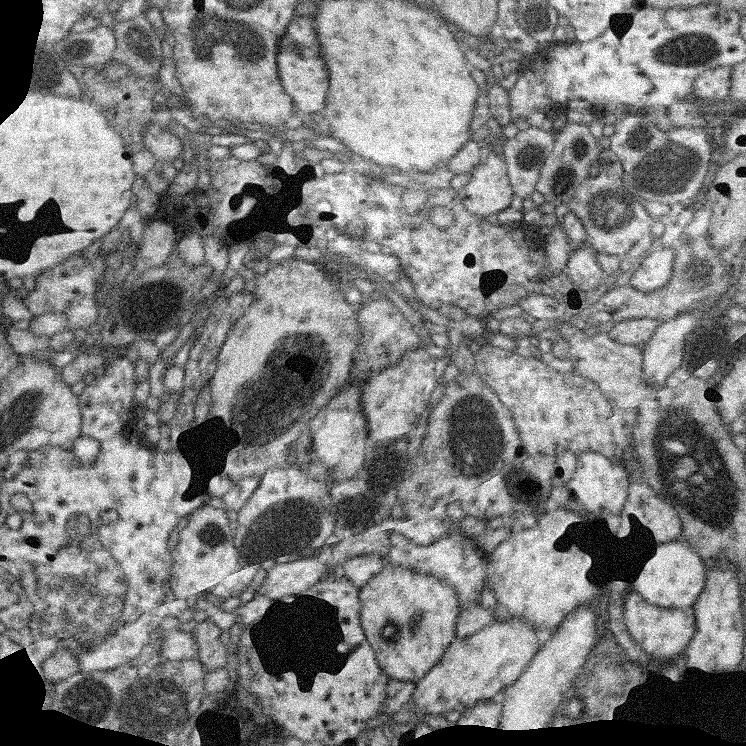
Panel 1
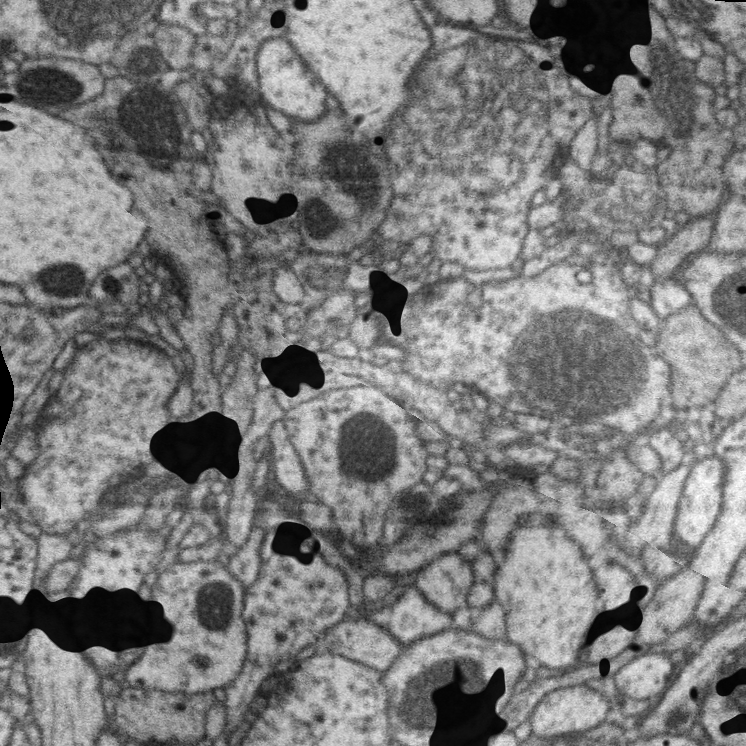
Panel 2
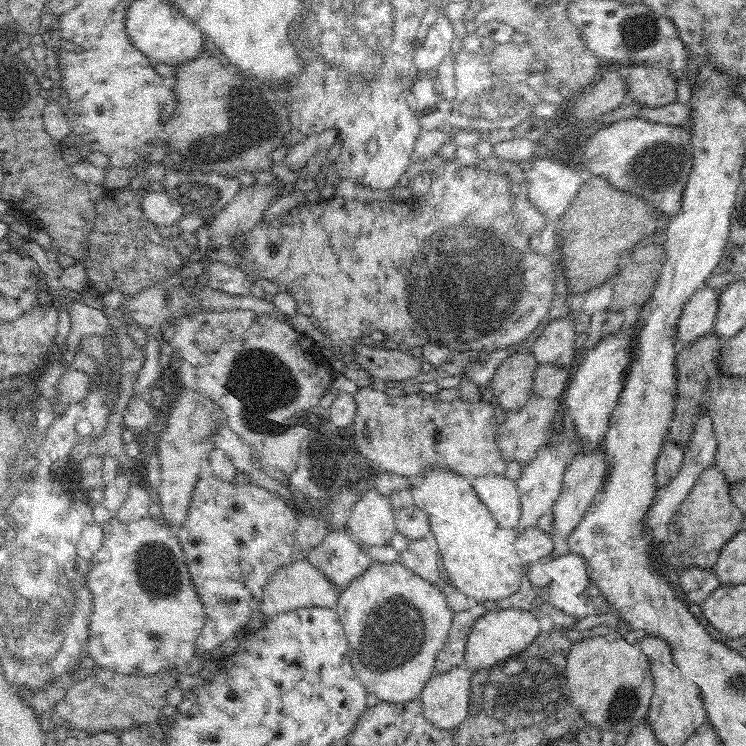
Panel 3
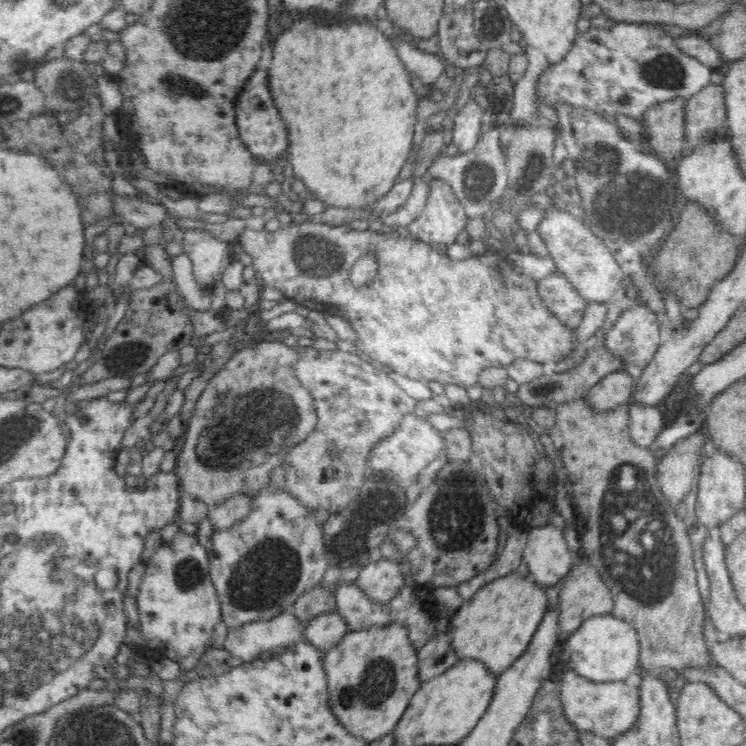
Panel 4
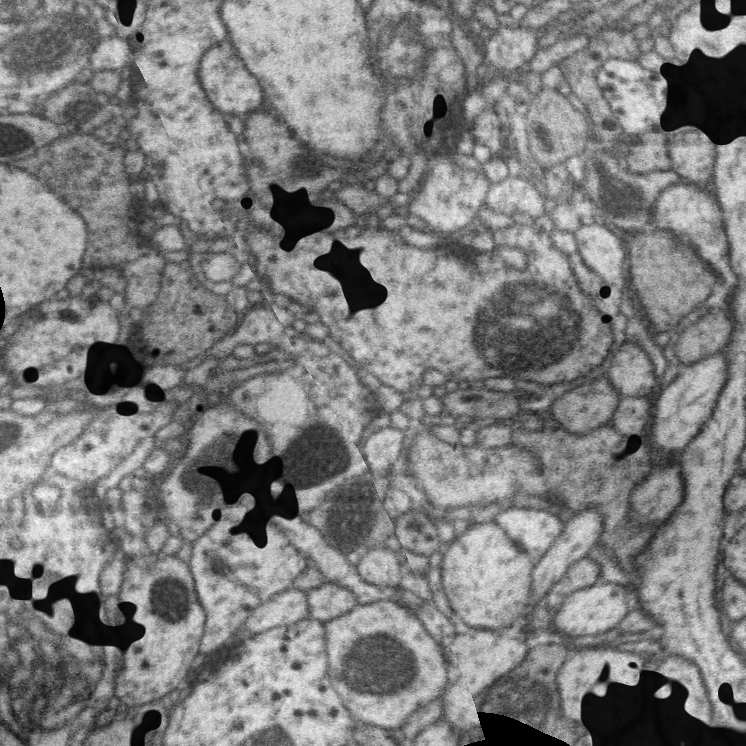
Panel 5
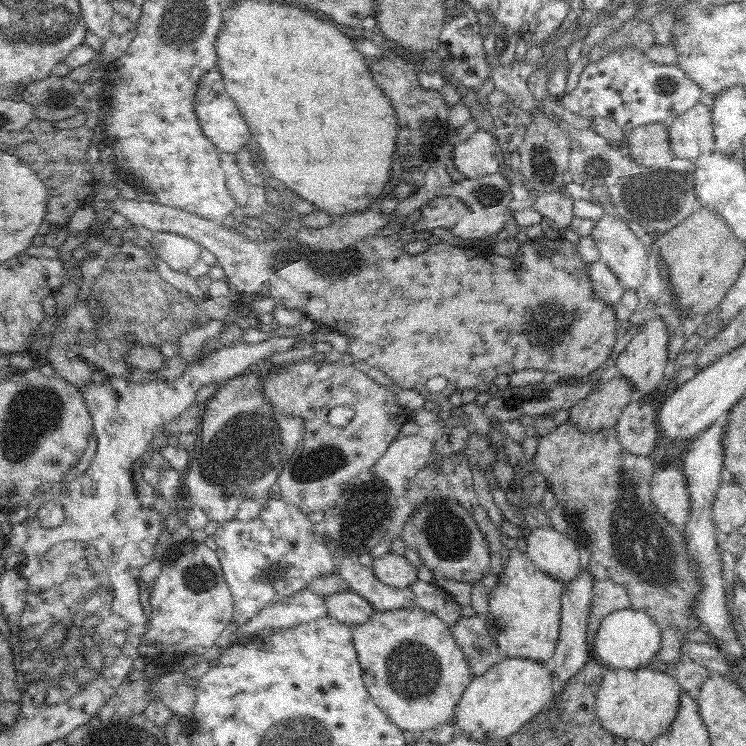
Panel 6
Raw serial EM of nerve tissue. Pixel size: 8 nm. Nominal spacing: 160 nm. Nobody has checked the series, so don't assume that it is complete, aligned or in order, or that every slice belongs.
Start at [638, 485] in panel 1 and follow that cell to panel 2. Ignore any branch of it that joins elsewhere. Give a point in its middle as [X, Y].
[612, 640]

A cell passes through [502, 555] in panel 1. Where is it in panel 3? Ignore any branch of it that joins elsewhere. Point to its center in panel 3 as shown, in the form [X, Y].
[476, 543]

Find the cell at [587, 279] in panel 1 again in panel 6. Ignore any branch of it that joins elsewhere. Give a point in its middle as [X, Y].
[607, 287]

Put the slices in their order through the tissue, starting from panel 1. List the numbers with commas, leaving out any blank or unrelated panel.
1, 4, 6, 5, 3, 2

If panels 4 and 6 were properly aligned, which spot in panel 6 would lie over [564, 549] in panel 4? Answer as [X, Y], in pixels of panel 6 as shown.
[571, 552]

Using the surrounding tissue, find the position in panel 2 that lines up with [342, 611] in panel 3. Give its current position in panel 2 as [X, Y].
[386, 669]

